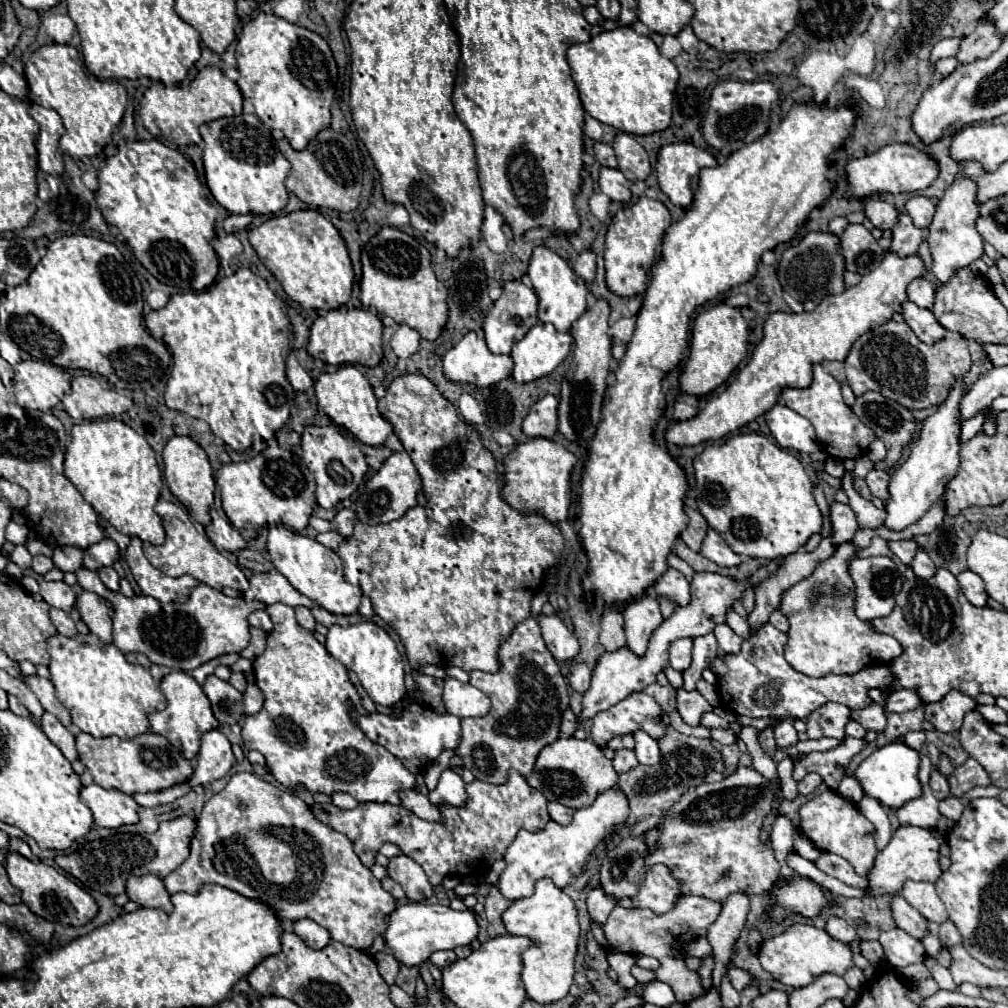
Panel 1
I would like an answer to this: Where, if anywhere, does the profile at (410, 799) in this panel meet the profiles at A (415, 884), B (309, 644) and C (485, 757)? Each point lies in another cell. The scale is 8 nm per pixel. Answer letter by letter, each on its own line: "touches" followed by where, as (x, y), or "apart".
A: apart
B: touches (401, 789)
C: apart

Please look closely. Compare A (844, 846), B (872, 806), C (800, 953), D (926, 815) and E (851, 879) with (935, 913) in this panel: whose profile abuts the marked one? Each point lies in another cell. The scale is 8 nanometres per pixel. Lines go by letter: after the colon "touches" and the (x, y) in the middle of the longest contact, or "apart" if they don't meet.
A: apart
B: apart
C: apart
D: apart
E: apart

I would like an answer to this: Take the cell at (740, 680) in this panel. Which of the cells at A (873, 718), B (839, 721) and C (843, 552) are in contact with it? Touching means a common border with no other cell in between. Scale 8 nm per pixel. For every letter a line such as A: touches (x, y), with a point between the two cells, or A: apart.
A: touches (863, 707)
B: touches (828, 702)
C: touches (824, 674)

